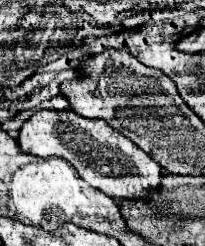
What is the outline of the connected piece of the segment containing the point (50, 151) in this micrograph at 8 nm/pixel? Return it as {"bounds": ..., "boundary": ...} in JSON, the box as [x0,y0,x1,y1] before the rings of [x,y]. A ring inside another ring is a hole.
{"bounds":[19,111,163,199],"boundary":[[[37,111],[29,121],[23,123],[19,131],[19,147],[31,155],[39,157],[61,157],[69,165],[73,165],[83,181],[87,181],[91,187],[99,189],[101,193],[113,197],[113,199],[149,199],[147,195],[161,187],[161,175],[163,167],[155,163],[143,149],[139,149],[135,143],[131,143],[127,137],[123,137],[117,129],[107,125],[99,119],[87,119],[73,111]]]}

